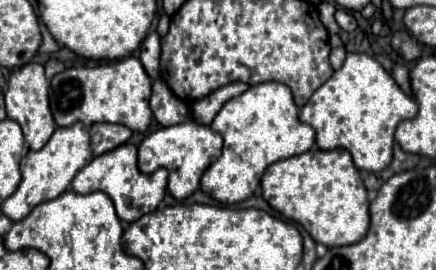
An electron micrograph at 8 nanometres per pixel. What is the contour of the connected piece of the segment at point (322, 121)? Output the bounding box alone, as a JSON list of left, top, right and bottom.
[299,52,417,172]

